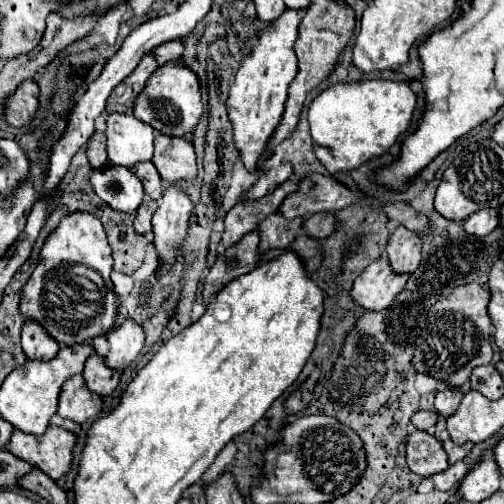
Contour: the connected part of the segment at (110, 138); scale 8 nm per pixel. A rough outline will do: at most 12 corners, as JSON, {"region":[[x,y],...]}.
{"region":[[131,113],[107,117],[107,155],[131,167],[151,161],[155,129]]}

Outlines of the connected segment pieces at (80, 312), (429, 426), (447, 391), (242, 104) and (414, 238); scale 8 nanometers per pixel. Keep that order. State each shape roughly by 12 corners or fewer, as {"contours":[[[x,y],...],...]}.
{"contours":[[[81,211],[23,287],[27,359],[115,325],[111,247]],[[435,411],[413,413],[411,423],[421,431],[433,431]],[[449,385],[435,395],[435,409],[443,417],[457,411],[463,395]],[[301,17],[269,23],[229,89],[233,143],[259,171],[297,73]],[[399,225],[387,255],[395,273],[413,273],[421,237]]]}

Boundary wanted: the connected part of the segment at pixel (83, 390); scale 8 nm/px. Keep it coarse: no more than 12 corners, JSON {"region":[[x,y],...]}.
{"region":[[83,375],[59,393],[59,415],[77,423],[101,413],[103,401]]}

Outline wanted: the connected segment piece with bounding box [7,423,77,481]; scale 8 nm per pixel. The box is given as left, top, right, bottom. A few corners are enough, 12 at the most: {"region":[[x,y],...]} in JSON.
{"region":[[57,425],[43,435],[13,429],[7,451],[55,481],[69,471],[77,437]]}

